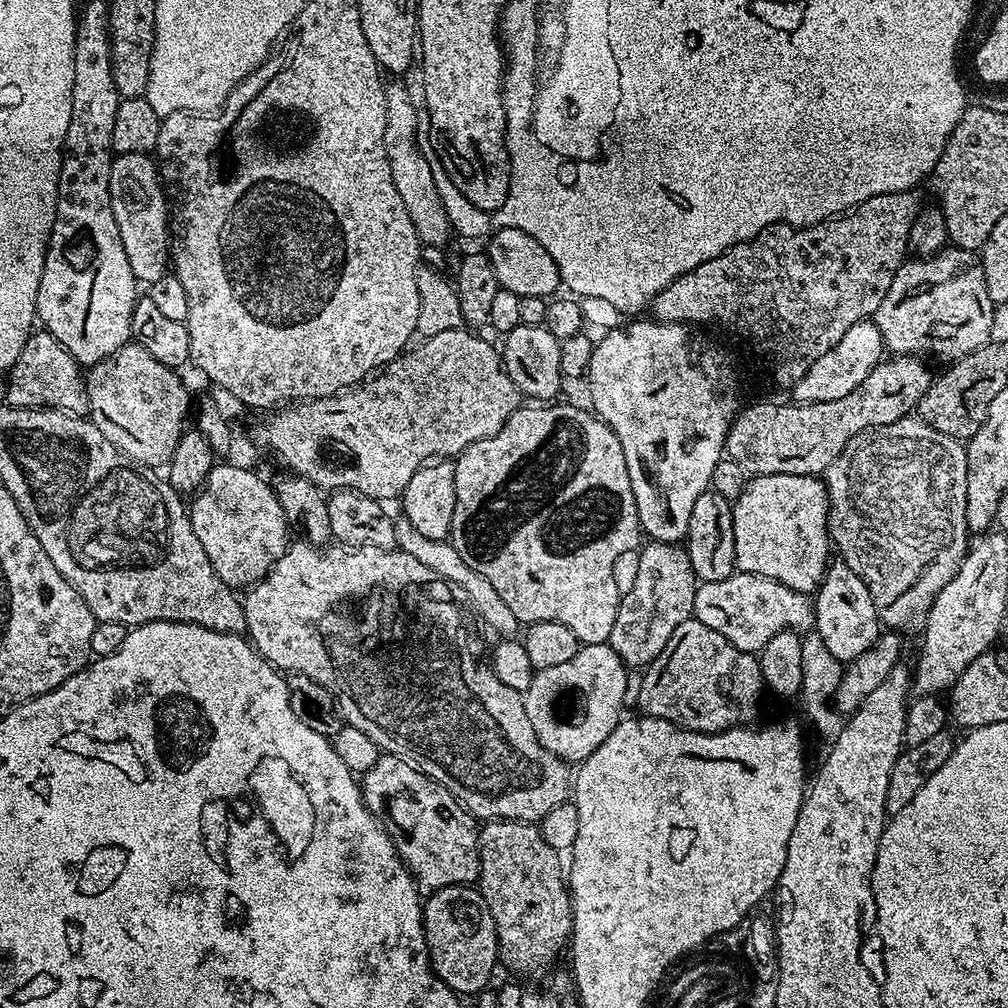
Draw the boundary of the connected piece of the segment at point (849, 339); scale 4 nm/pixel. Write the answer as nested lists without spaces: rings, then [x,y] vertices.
[[[868,318],[860,320],[791,387],[791,399],[799,404],[816,404],[818,401],[833,401],[845,397],[883,361],[885,352],[884,339],[875,321]]]

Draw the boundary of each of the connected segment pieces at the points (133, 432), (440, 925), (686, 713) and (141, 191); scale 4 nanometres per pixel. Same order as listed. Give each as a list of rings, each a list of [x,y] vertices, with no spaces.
[[[125,344],[110,358],[87,369],[84,388],[88,392],[92,424],[137,465],[147,468],[167,465],[192,410],[192,396],[190,400],[179,376],[177,371],[158,362],[158,358],[150,358],[141,344]]]
[[[463,884],[443,887],[442,890],[431,893],[422,907],[424,937],[427,940],[428,956],[431,958],[431,966],[435,975],[459,996],[467,996],[466,994],[474,996],[485,991],[489,987],[488,982],[495,968],[498,968],[499,952],[493,916],[489,914],[479,889]]]
[[[695,618],[682,622],[670,634],[666,650],[643,669],[641,676],[640,704],[647,715],[707,734],[751,725],[760,712],[760,695],[766,692],[759,659],[738,650],[718,630],[702,626]]]
[[[132,154],[132,180],[120,184],[120,208],[114,211],[130,270],[134,270],[137,281],[144,286],[158,282],[158,278],[170,272],[170,208],[162,184],[152,184],[154,167],[156,164],[151,155]]]

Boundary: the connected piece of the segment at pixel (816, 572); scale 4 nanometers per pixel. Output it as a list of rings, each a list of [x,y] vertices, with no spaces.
[[[753,476],[732,505],[734,554],[739,571],[782,582],[796,592],[815,593],[830,563],[828,486],[819,476]]]

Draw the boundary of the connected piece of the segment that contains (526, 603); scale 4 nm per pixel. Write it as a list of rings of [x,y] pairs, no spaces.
[[[549,403],[547,406],[521,406],[500,430],[490,438],[482,438],[474,442],[468,449],[460,453],[454,460],[454,518],[452,519],[452,535],[450,542],[458,554],[462,554],[466,566],[470,570],[478,570],[494,590],[502,597],[502,602],[510,606],[510,611],[518,622],[525,625],[543,620],[562,622],[562,626],[570,626],[579,638],[581,645],[606,644],[610,638],[610,630],[614,630],[614,618],[618,614],[622,588],[616,585],[616,563],[642,540],[642,529],[638,518],[636,495],[630,486],[630,474],[626,454],[622,454],[622,446],[612,429],[593,414],[587,407],[575,408],[572,404]]]

